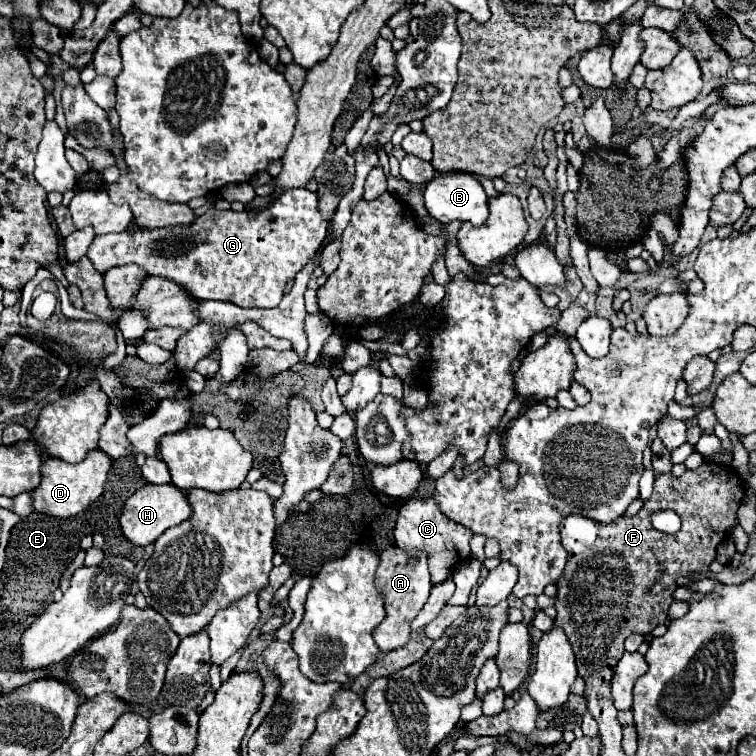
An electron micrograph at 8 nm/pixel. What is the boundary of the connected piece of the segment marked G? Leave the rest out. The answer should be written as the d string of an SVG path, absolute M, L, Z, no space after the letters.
M292 188L280 194L272 208L264 210L244 210L220 212L216 208L206 210L190 226L164 226L164 228L132 228L120 234L98 234L90 248L88 258L94 268L102 274L116 264L138 264L148 274L168 278L184 288L196 300L224 300L234 302L242 308L272 308L278 306L284 296L284 286L316 256L318 248L328 236L330 222L322 216L318 208L318 194L308 188Z

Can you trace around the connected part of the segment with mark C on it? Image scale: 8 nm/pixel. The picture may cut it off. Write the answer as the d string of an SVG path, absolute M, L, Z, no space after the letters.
M434 498L408 500L408 502L400 504L400 508L398 508L398 520L396 520L396 528L394 528L396 546L406 550L410 556L416 556L420 550L424 550L428 554L432 584L438 584L438 582L444 582L446 578L450 578L454 568L470 558L468 542L472 536L474 536L472 530L468 530L466 526L460 526L448 518L436 506Z

